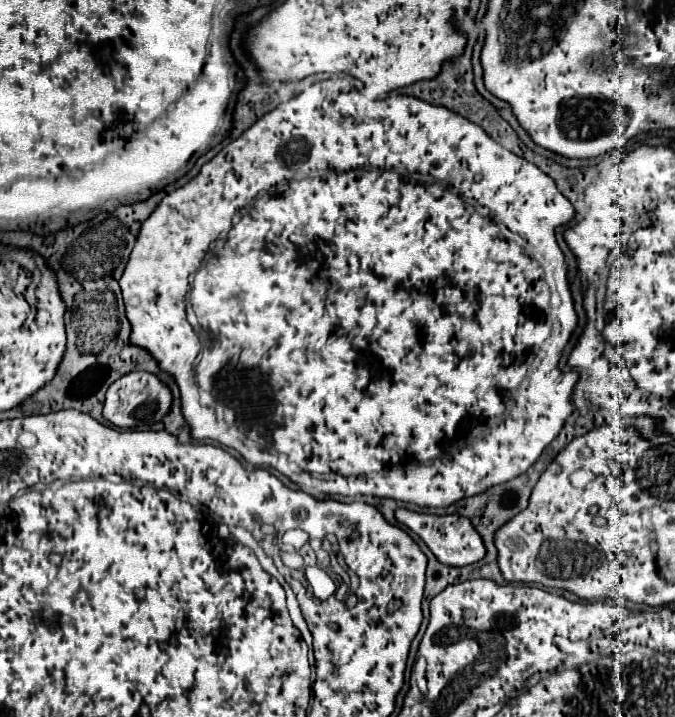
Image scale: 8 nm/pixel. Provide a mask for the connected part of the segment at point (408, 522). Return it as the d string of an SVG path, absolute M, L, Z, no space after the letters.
M397 508L395 518L397 518L397 522L401 522L409 530L413 530L429 546L429 550L435 554L435 558L441 564L467 566L467 564L479 562L485 556L485 544L483 544L481 536L477 534L477 530L473 528L471 520L465 516L457 516L457 514L435 516L435 514L419 514L419 512L411 512L405 508Z

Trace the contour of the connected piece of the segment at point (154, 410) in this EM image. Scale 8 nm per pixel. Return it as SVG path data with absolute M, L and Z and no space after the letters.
M129 372L117 382L111 384L107 390L107 400L103 408L103 416L119 426L119 428L141 428L141 426L153 426L153 422L161 422L169 412L173 404L171 390L149 372Z

